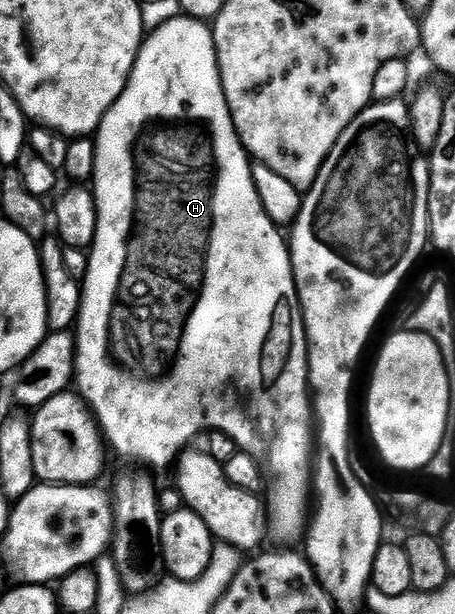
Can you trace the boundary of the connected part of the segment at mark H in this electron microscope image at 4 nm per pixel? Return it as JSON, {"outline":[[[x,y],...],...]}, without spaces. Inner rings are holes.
{"outline":[[[179,16],[168,20],[160,28],[149,31],[148,37],[143,41],[141,50],[138,51],[138,58],[134,61],[134,67],[130,73],[128,84],[124,92],[112,104],[112,108],[102,118],[96,131],[96,141],[94,142],[94,177],[92,179],[92,193],[94,204],[98,213],[98,223],[96,224],[96,236],[94,244],[88,251],[88,261],[86,263],[86,277],[81,283],[82,288],[82,310],[78,313],[76,323],[76,390],[83,402],[90,407],[105,441],[114,445],[114,450],[118,454],[123,454],[126,458],[135,458],[138,462],[147,462],[150,466],[166,466],[173,461],[173,458],[186,447],[197,436],[201,430],[219,430],[222,434],[227,434],[235,442],[237,449],[250,457],[264,468],[264,474],[271,478],[270,482],[270,506],[268,502],[268,538],[274,542],[294,542],[303,537],[308,526],[308,510],[306,514],[306,497],[312,494],[312,398],[308,393],[308,383],[310,380],[310,360],[308,357],[308,343],[306,340],[306,328],[302,325],[302,311],[298,305],[298,289],[294,283],[294,265],[290,263],[290,247],[283,231],[274,225],[274,221],[264,212],[264,204],[260,204],[260,196],[256,192],[254,183],[254,172],[251,159],[248,157],[242,141],[238,139],[236,128],[232,124],[230,109],[224,96],[222,87],[222,77],[218,71],[218,57],[214,47],[214,31],[205,21],[191,18],[189,16]]]}

